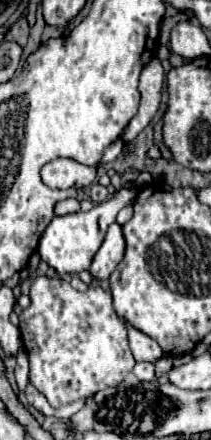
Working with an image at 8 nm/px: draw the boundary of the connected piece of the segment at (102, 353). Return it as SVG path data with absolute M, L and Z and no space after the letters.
M37 277L31 285L29 297L31 305L19 315L21 341L29 357L29 383L39 389L53 407L89 397L107 387L115 387L125 379L127 373L131 373L131 369L135 367L135 359L127 343L125 323L113 309L111 293L107 293L99 285L89 285L89 289L81 293L61 277Z

